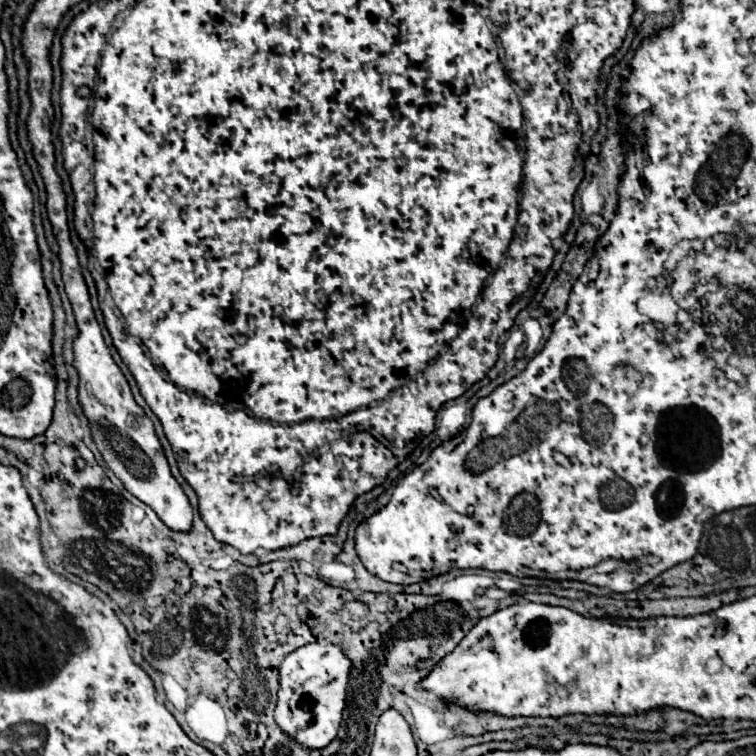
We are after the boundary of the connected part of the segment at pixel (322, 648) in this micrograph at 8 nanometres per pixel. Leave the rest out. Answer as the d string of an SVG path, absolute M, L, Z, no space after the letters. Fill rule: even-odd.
M316 642L290 652L280 666L276 724L306 748L326 748L336 738L342 722L350 670L352 662L338 644Z

